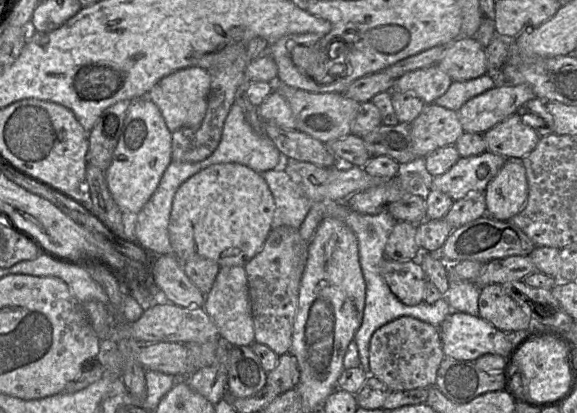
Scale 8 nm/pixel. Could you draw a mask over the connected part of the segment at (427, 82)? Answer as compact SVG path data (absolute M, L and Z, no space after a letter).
M437 64L413 70L397 78L393 91L411 93L425 104L434 103L448 90L453 80Z

